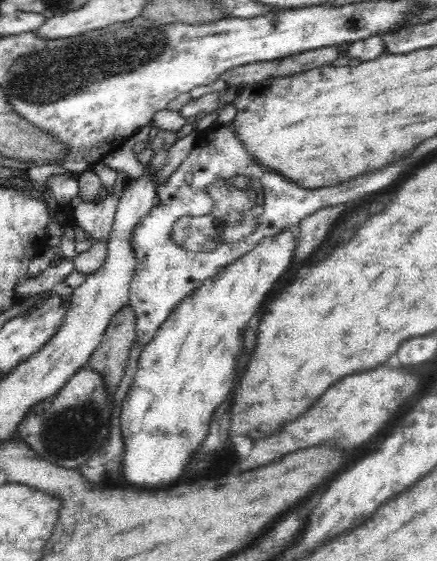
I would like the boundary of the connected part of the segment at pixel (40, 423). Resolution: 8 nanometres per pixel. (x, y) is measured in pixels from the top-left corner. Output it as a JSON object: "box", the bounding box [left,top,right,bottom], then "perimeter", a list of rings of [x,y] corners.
{"box":[16,370,111,469],"perimeter":[[[78,370],[53,397],[36,404],[26,415],[26,419],[16,428],[16,435],[23,436],[42,460],[65,469],[82,468],[108,438],[111,415],[107,394],[101,376],[94,370]]]}

